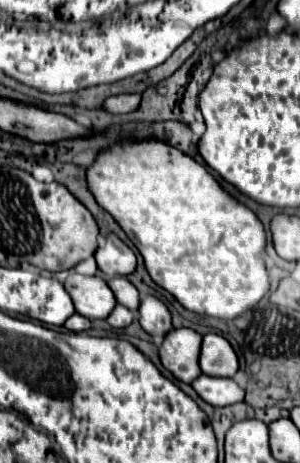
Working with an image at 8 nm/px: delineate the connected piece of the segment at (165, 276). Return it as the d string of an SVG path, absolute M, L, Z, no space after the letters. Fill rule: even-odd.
M127 139L125 143L117 143L97 153L87 169L87 187L95 201L111 213L139 249L147 261L151 279L167 289L185 309L229 321L257 305L257 301L269 291L269 277L261 259L265 249L263 223L249 207L229 195L205 165L197 163L183 151L157 139Z

